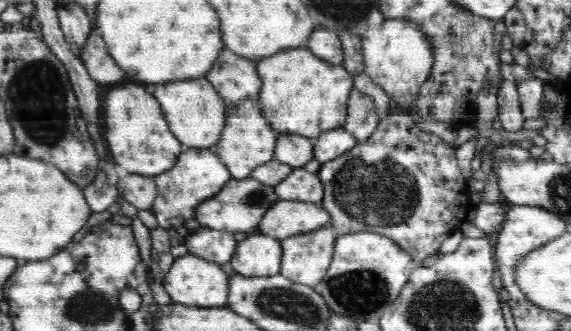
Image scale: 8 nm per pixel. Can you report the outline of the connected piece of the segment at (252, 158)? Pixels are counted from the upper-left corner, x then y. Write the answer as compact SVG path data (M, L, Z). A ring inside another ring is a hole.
M245 100L238 104L226 105L226 121L218 143L211 150L230 170L233 179L246 179L254 169L273 161L278 132L272 129L266 116L263 115L258 100Z

